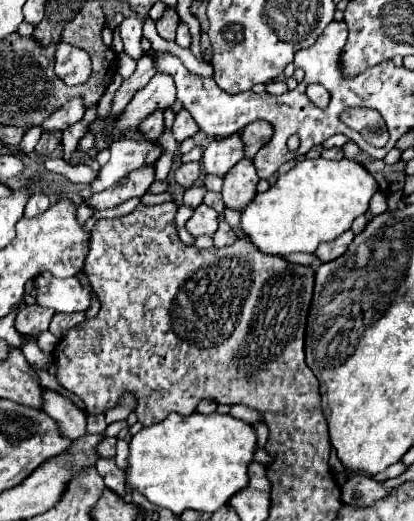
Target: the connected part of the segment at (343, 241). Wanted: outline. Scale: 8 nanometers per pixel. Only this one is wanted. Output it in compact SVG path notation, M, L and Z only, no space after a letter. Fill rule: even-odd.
M347 230L345 234L341 234L339 238L335 238L333 242L323 242L323 244L317 248L317 252L315 252L317 260L319 260L319 262L329 262L329 260L339 258L341 254L345 254L345 250L347 250L347 246L351 244L353 236L355 236L355 234L353 234L351 230Z

